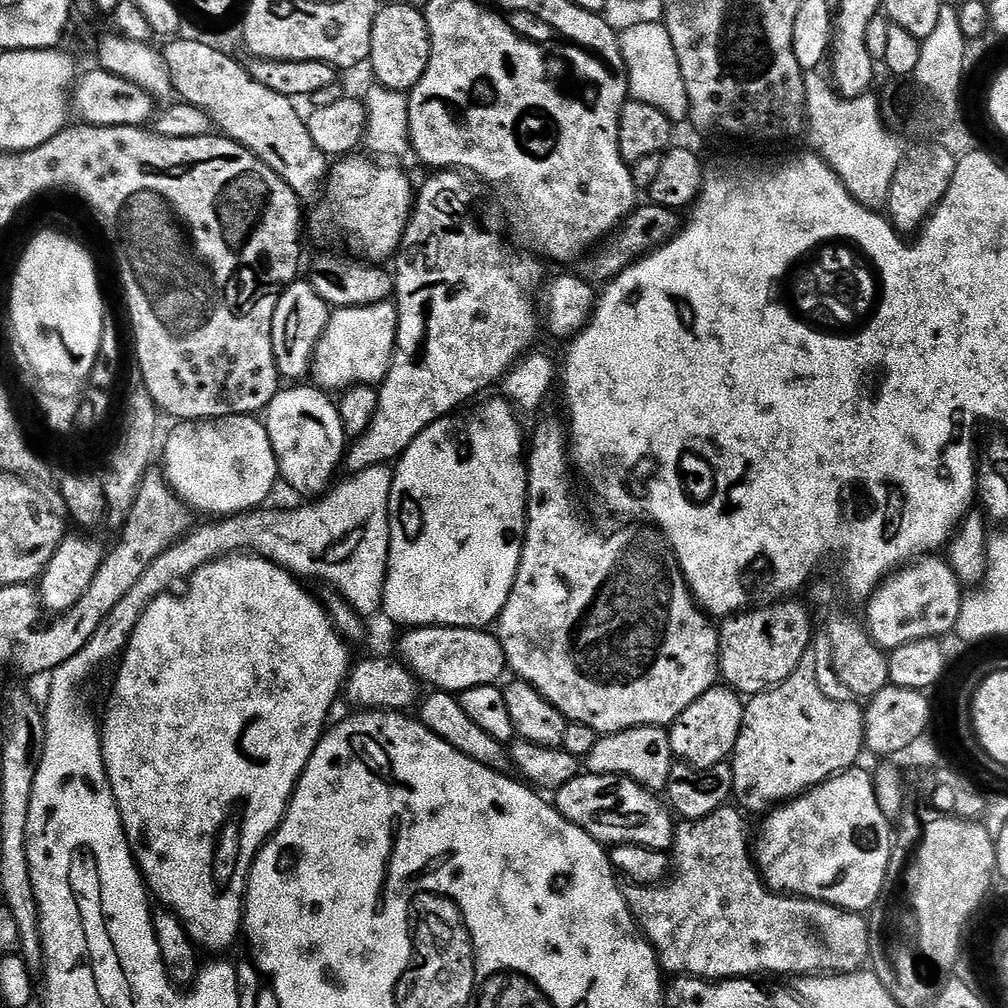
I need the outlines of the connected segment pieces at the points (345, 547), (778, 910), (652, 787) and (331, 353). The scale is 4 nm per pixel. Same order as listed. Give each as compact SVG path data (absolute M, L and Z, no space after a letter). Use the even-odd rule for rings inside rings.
M381 466L367 468L347 478L349 480L342 481L340 485L337 483L327 495L320 498L325 500L317 499L312 502L317 504L312 504L309 508L300 508L297 512L253 510L247 514L229 516L219 522L208 522L212 524L189 531L184 539L177 540L148 567L146 574L142 574L142 578L139 578L134 588L126 594L123 603L136 608L137 613L144 612L151 600L169 591L168 584L191 577L192 573L197 572L203 564L208 564L221 554L240 554L251 549L255 555L262 556L265 560L273 560L281 568L287 568L293 574L299 574L301 577L317 576L318 579L325 580L332 590L338 593L340 599L345 600L362 618L368 618L375 612L379 613L384 603L384 579L388 573L390 546L388 503L392 489L392 472L387 467Z
M725 806L701 820L681 823L675 829L670 849L671 867L674 869L671 878L651 886L631 882L623 885L628 909L644 939L656 951L661 969L665 973L695 976L713 982L756 978L760 971L800 978L809 974L854 974L870 956L870 936L868 940L865 917L835 908L823 900L766 890L759 871L754 867L750 836L748 840L740 815L739 807Z
M647 724L641 728L624 728L620 732L610 732L597 739L594 750L586 757L586 768L594 776L628 776L638 782L649 792L663 793L668 786L668 779L672 773L674 757L672 747L668 741L668 733L663 727Z
M392 302L335 309L312 353L311 379L316 379L313 381L321 389L332 394L355 386L383 384L392 364L392 352L396 349L396 318L396 305ZM363 332L364 336L360 336Z

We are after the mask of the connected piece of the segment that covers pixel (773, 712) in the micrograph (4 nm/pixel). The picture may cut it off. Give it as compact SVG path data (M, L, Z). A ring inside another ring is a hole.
M797 674L758 693L745 703L742 730L738 734L736 749L730 757L732 790L735 799L740 799L738 804L741 809L767 813L774 802L802 796L808 789L815 788L831 776L848 771L859 761L856 759L860 752L864 751L864 708L831 700L820 689L820 684L814 677Z

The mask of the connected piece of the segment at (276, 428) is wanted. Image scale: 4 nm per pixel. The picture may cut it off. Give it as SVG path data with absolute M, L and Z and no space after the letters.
M316 386L288 387L277 392L275 398L268 404L266 409L268 437L280 466L279 479L283 483L285 480L294 491L301 492L304 496L315 497L333 483L332 475L345 459L346 437L342 418L337 401L327 391Z

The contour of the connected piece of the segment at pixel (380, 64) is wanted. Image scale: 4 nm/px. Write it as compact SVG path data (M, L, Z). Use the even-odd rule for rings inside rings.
M388 4L379 9L372 31L372 45L370 46L370 65L375 83L381 84L395 92L411 93L412 87L426 74L426 66L430 62L430 34L428 33L428 20L418 7L411 8L408 4Z

